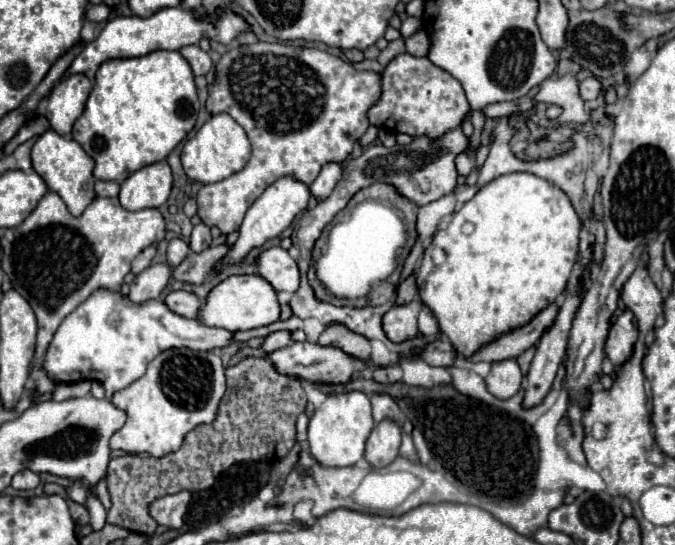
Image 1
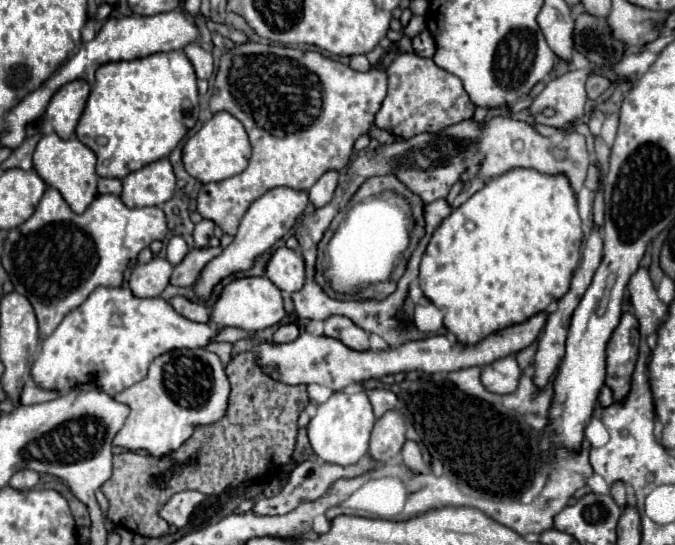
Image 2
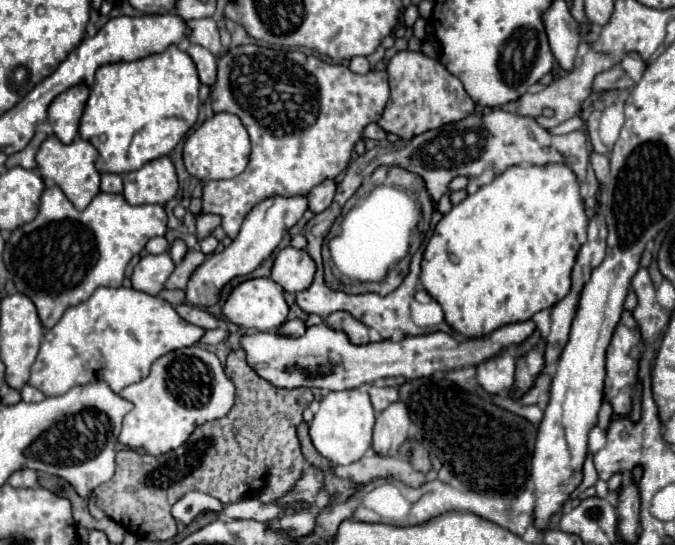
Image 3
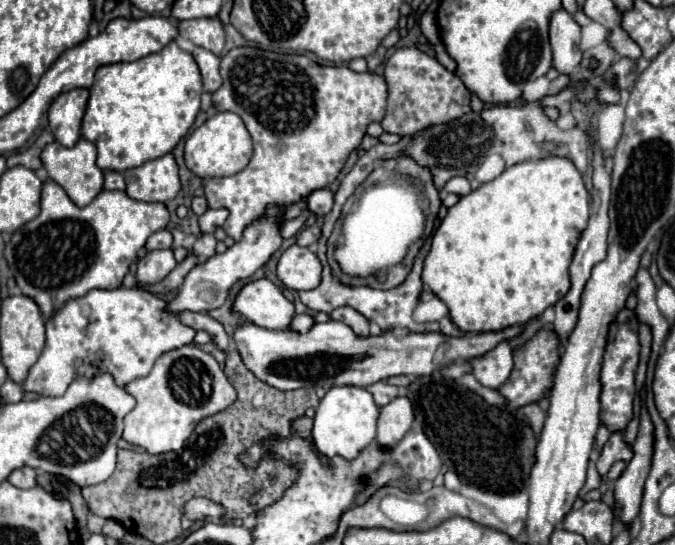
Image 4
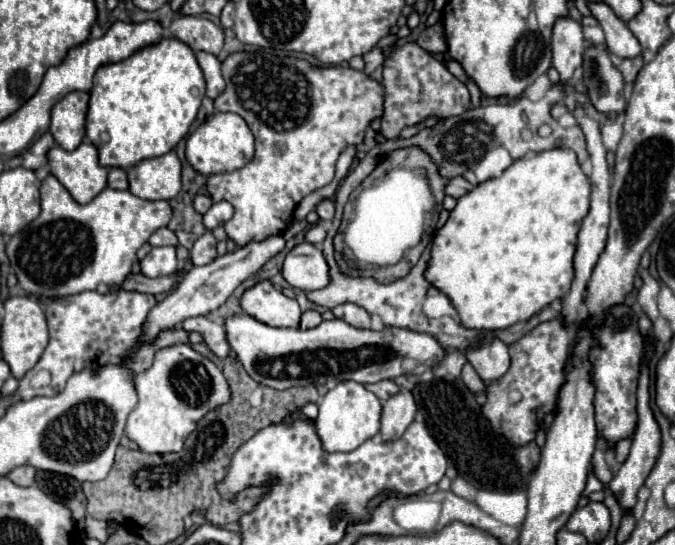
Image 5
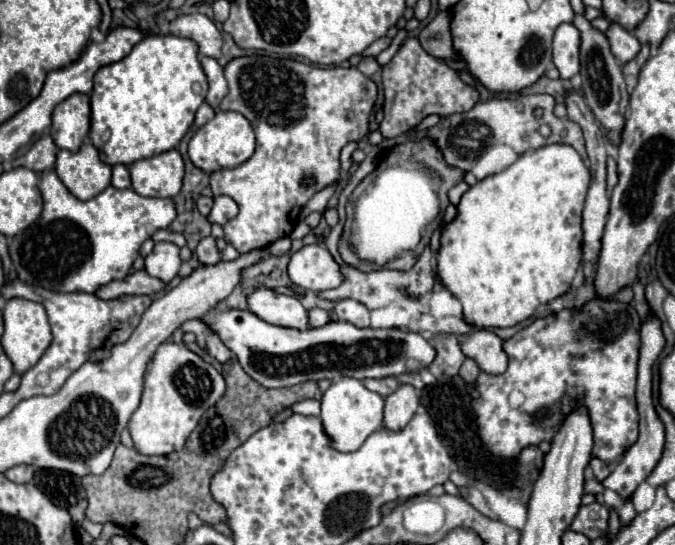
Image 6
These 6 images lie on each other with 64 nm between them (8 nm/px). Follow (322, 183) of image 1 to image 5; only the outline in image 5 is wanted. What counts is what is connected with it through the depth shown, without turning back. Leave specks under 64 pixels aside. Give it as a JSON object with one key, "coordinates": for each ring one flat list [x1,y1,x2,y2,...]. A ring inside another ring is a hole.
{"coordinates":[[324,198,324,200,316,206,316,214,320,216,320,220,330,222,332,216,334,216,334,202,332,202,330,198]]}

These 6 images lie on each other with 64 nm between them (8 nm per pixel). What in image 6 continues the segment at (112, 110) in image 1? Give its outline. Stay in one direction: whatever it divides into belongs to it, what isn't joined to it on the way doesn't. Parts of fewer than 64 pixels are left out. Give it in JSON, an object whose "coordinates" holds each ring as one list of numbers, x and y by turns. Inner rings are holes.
{"coordinates":[[152,34,138,42,134,50,120,62,100,68,94,76,94,90,90,96,90,140,98,148,104,164,134,164,162,152,172,150,188,132,194,122,198,106,204,102,208,92,206,74,198,60,198,48,192,40,172,34]]}

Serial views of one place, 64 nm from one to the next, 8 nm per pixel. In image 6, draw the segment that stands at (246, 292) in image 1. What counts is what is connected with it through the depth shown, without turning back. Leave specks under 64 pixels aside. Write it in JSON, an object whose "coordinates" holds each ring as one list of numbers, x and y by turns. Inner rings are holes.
{"coordinates":[[258,286,252,294,248,294,248,310,274,326,288,326,298,330,308,328,308,312,300,300,296,296,278,294,266,286]]}

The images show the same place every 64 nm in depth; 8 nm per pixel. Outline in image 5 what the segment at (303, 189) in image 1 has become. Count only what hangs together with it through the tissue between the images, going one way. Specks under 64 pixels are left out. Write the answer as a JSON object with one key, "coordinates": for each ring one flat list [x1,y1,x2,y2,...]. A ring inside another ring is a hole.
{"coordinates":[[274,234,274,236,268,236,266,240,252,240,248,242,246,246,240,246,240,248,234,248,234,252,226,252,224,256,218,256,216,260,212,260,210,264,206,266,192,266,184,278,182,278,182,284,178,284,178,290,174,288,164,300,160,300,154,310,148,314,148,322,146,322,146,328,144,328,144,334,148,340,152,340,160,330,164,328,174,328,174,326,180,326,184,318,190,318,190,316,200,316,200,314,210,314,212,310,220,308,228,296,234,292,234,288,244,282,246,278,250,278,254,272,258,272,272,256,276,256,282,248,284,248,286,240,280,236,280,234]]}

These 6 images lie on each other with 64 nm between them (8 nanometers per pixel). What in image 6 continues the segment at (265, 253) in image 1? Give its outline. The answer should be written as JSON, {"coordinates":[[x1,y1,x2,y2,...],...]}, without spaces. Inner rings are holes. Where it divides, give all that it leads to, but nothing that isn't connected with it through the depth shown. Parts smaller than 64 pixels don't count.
{"coordinates":[[310,244,292,254,288,262,288,278,306,290,322,292,336,288,342,282,338,264,324,246]]}

